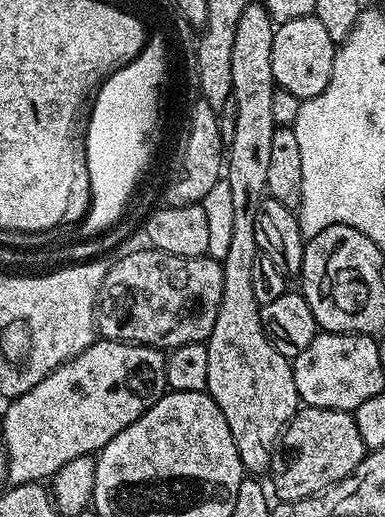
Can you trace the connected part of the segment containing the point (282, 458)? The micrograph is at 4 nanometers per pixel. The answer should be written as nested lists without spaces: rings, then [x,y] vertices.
[[[300,408],[271,454],[270,488],[273,493],[275,488],[274,496],[281,501],[305,499],[305,495],[313,495],[345,479],[368,452],[351,413],[336,409]]]

